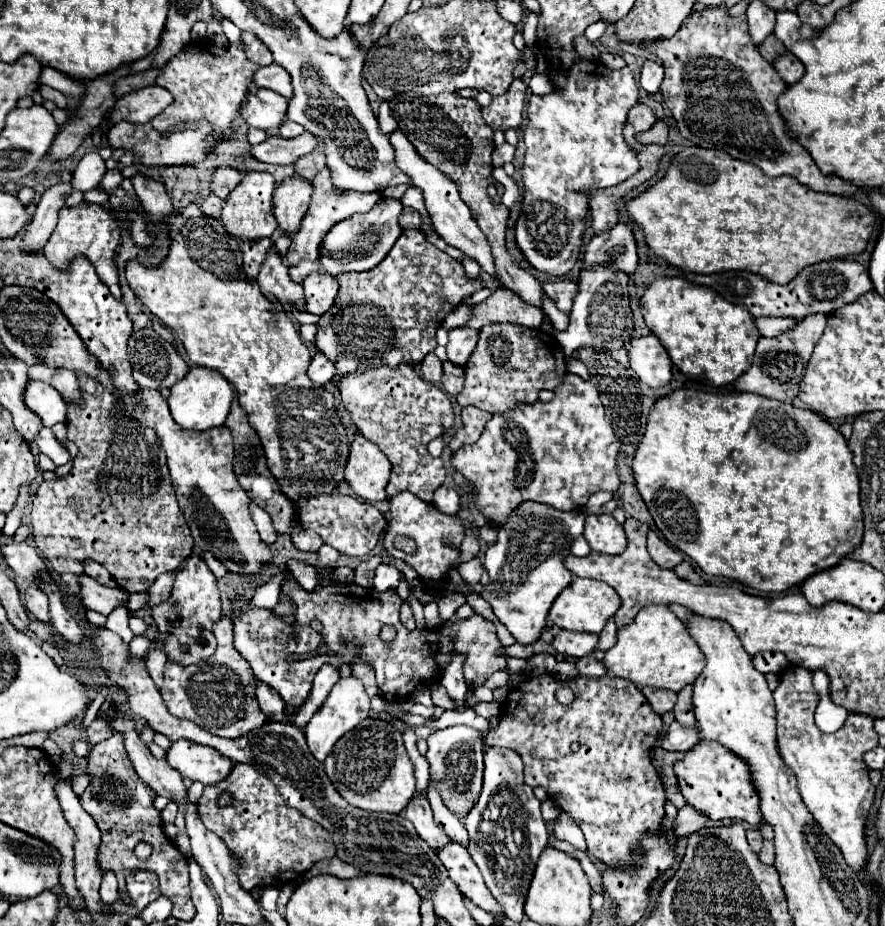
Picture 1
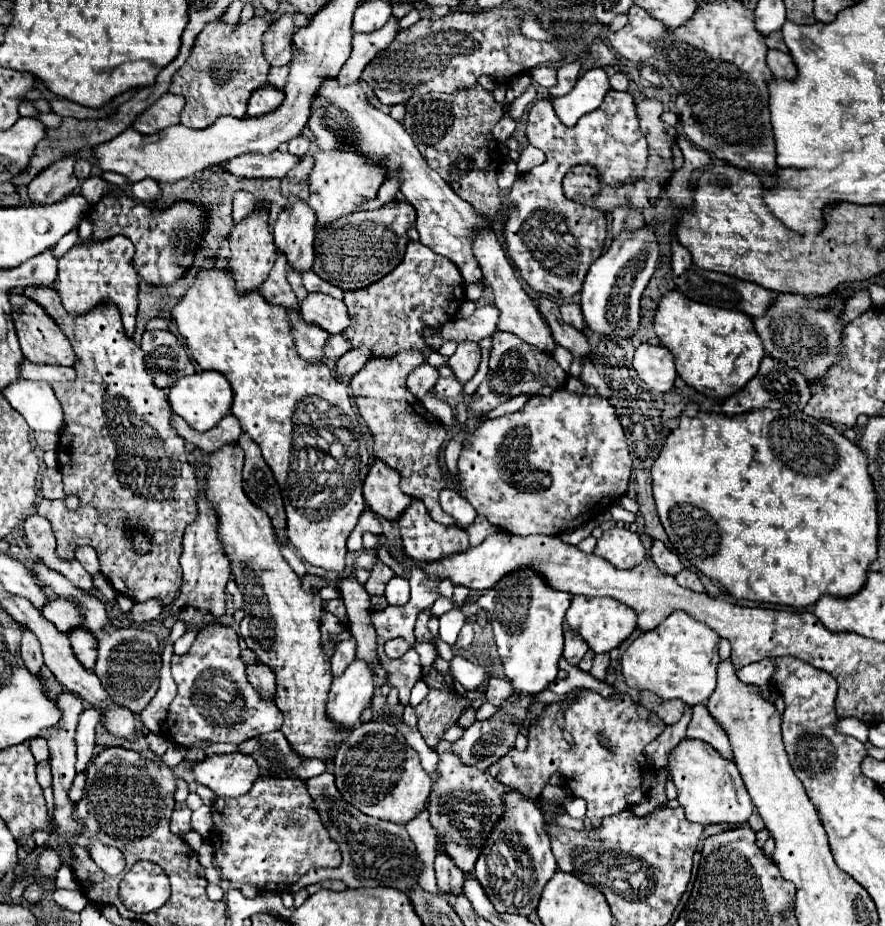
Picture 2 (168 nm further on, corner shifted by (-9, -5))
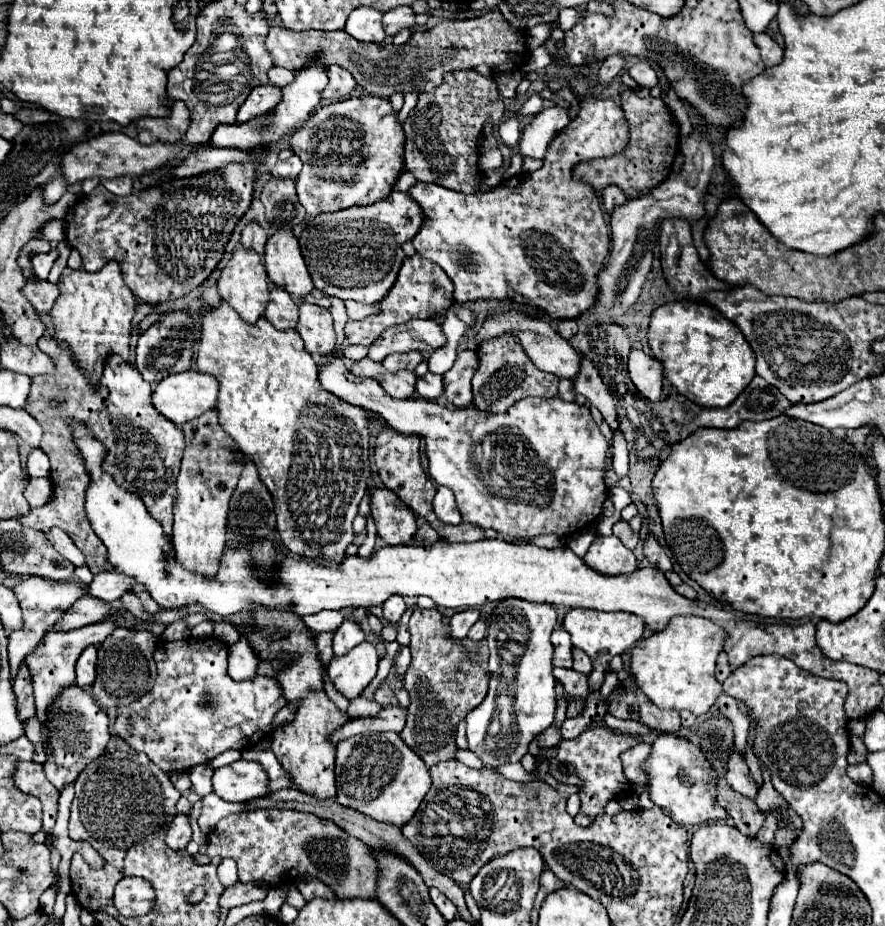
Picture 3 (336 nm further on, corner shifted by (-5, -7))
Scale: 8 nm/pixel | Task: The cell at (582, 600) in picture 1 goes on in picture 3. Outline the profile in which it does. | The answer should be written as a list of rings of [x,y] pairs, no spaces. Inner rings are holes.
[[[572,609],[564,617],[564,629],[572,637],[572,645],[582,649],[594,665],[594,671],[588,677],[590,691],[598,691],[602,687],[604,675],[608,671],[608,663],[614,655],[622,655],[624,651],[632,649],[636,641],[640,641],[644,633],[644,621],[632,613],[604,613],[604,611],[590,611],[590,609]]]

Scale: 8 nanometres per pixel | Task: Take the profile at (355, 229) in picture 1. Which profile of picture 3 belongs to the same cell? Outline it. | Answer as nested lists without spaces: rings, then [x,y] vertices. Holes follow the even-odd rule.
[[[392,191],[390,197],[380,203],[356,205],[334,213],[324,213],[324,217],[310,217],[298,243],[318,291],[328,297],[378,303],[390,291],[402,267],[404,251],[400,251],[400,245],[414,239],[422,223],[424,211],[420,211],[420,205],[416,205],[408,193]],[[362,229],[370,231],[368,237]]]

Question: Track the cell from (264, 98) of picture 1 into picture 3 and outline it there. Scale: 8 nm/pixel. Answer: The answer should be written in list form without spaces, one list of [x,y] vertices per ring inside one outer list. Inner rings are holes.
[[[270,83],[252,89],[248,99],[238,109],[238,123],[252,121],[256,117],[262,117],[264,113],[272,113],[272,109],[276,109],[276,105],[280,103],[280,93],[282,91]]]

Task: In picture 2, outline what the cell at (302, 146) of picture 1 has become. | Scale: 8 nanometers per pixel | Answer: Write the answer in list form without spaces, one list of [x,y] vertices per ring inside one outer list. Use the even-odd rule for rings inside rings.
[[[272,151],[268,155],[256,155],[256,153],[240,155],[222,165],[238,177],[278,177],[282,179],[298,161],[300,159],[292,153]]]

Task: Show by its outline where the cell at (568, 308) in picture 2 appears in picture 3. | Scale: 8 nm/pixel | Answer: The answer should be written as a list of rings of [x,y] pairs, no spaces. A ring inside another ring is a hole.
[[[560,321],[558,323],[558,335],[564,337],[566,341],[570,341],[574,335],[576,335],[578,327],[576,327],[576,321]]]

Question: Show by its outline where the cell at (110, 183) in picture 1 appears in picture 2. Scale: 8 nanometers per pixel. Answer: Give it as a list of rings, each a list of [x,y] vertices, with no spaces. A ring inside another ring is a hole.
[[[88,177],[82,185],[82,195],[88,199],[88,203],[98,203],[100,201],[100,195],[104,195],[104,191],[112,191],[112,195],[120,195],[120,187],[104,181],[102,177]]]

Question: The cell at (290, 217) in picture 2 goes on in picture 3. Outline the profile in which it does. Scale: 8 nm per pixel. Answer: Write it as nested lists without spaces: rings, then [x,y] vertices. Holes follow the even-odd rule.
[[[284,229],[268,239],[264,265],[270,283],[284,289],[294,301],[302,301],[314,291],[298,239],[292,231]]]

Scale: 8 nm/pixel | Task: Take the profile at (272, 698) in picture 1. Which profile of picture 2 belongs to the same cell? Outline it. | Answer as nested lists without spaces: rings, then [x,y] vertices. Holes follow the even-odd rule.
[[[260,665],[260,667],[248,667],[248,681],[252,683],[252,687],[256,687],[260,691],[262,699],[274,699],[276,697],[276,681],[274,681],[274,673],[270,671],[270,667]]]

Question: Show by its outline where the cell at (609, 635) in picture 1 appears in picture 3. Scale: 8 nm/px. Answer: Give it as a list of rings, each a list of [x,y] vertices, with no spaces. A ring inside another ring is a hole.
[[[554,667],[554,677],[564,685],[564,691],[572,697],[586,697],[588,695],[588,677],[574,671],[574,669],[560,669]]]

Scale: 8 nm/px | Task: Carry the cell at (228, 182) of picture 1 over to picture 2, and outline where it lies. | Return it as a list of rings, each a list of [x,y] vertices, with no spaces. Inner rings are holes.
[[[236,191],[234,193],[234,207],[232,207],[232,217],[234,221],[242,221],[244,215],[252,213],[256,209],[256,205],[260,203],[260,199],[256,199],[252,193],[248,191]]]

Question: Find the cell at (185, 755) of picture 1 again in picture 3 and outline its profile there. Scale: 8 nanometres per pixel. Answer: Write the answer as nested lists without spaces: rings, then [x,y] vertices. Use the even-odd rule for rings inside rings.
[[[236,761],[232,765],[220,767],[212,777],[214,793],[230,803],[242,803],[268,793],[268,775],[254,761]]]

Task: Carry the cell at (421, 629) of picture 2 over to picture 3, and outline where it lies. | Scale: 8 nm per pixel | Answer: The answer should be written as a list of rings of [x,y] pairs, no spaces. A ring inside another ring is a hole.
[[[414,609],[410,617],[410,653],[412,661],[404,675],[404,689],[410,693],[406,727],[400,733],[404,743],[430,767],[438,761],[456,757],[458,721],[480,705],[488,691],[488,675],[466,657],[466,649],[452,637],[448,625],[442,623],[438,609]]]

